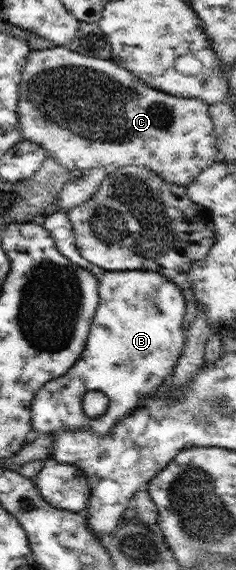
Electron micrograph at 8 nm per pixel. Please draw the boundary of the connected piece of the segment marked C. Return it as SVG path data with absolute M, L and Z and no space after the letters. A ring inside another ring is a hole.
M69 46L31 50L27 54L17 111L22 137L40 145L49 157L71 172L94 167L108 169L141 165L167 183L187 187L209 164L220 158L209 106L197 97L179 97L149 87L132 71L112 59L83 55Z

